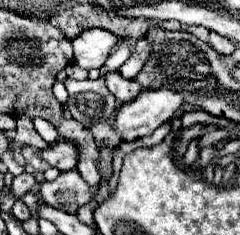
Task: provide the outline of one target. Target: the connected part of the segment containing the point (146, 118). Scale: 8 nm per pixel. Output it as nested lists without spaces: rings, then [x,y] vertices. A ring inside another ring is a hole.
[[[171,87],[143,91],[137,99],[119,107],[115,131],[123,137],[123,141],[151,135],[157,127],[171,121],[181,105],[183,95]]]

